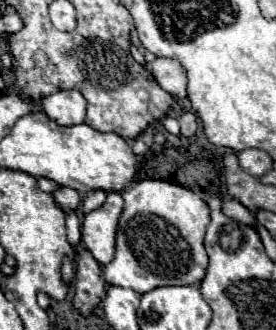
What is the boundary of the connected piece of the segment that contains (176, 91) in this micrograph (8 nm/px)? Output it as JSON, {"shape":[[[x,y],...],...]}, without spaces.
{"shape":[[[156,59],[152,63],[152,75],[156,83],[174,95],[176,99],[184,101],[186,99],[186,71],[182,65],[174,59]]]}

